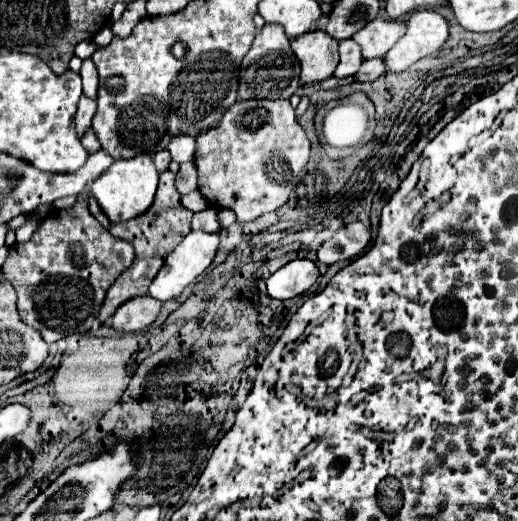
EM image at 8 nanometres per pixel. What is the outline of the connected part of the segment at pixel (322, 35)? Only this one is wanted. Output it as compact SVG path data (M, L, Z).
M315 30L301 34L291 42L291 48L301 64L301 82L315 84L333 76L339 64L337 40L333 40L327 32Z

